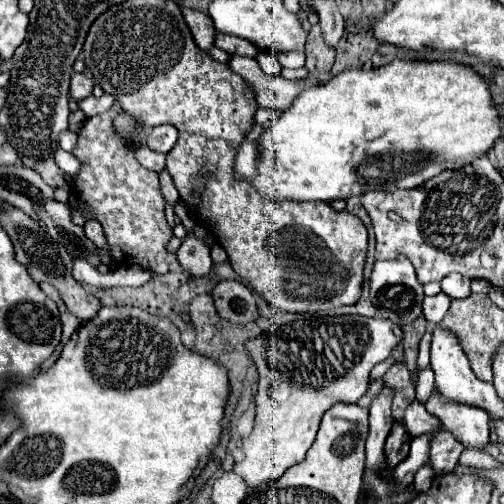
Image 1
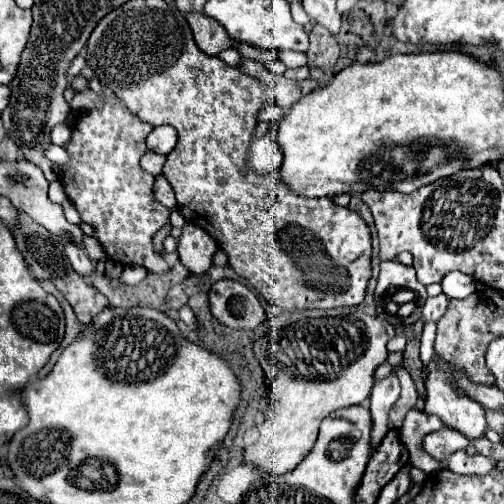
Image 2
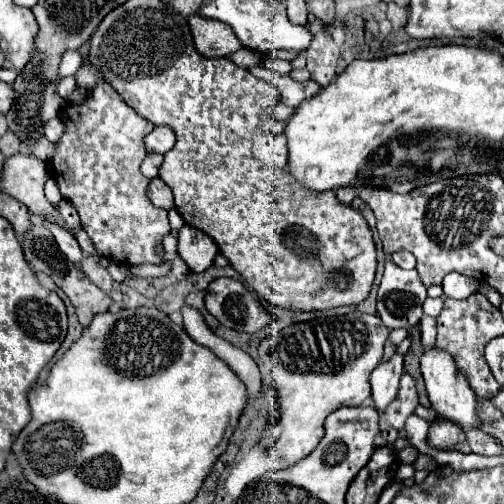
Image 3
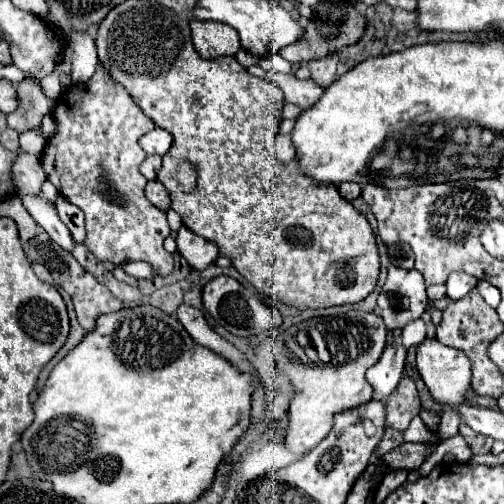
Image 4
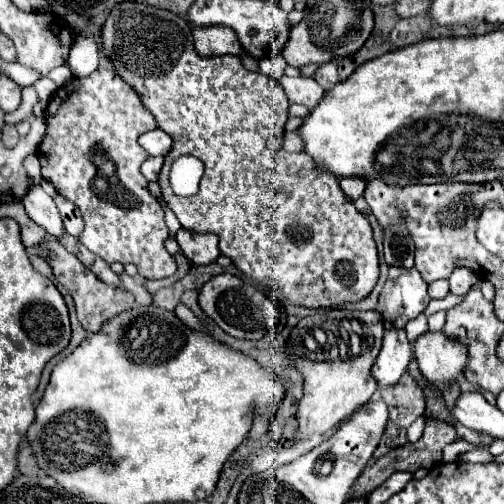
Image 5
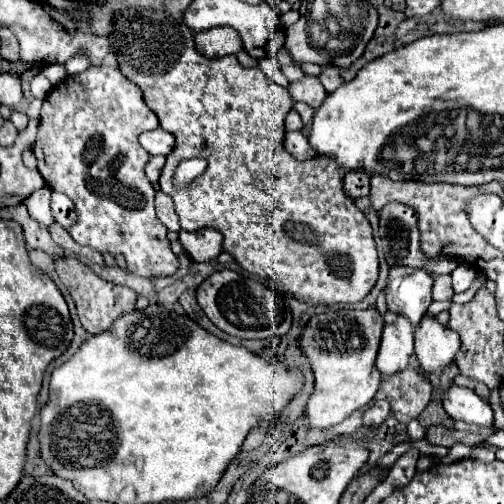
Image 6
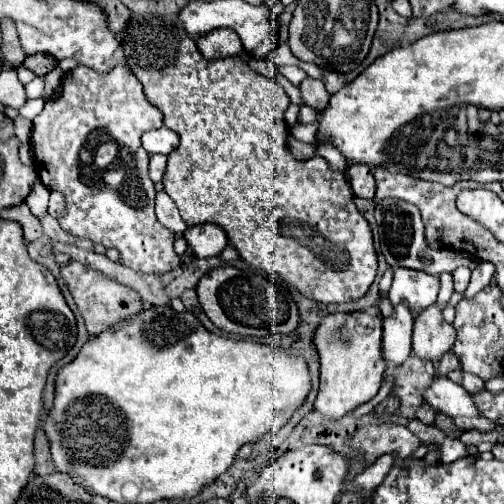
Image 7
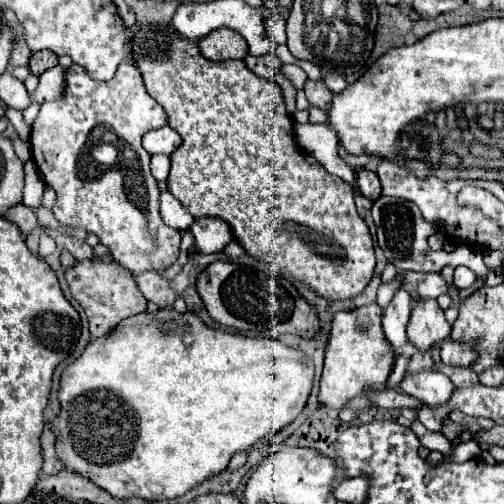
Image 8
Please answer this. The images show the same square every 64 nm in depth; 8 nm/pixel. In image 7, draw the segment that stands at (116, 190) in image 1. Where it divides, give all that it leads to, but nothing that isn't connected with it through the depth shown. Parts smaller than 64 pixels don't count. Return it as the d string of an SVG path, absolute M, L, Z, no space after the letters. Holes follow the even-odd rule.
M120 62L108 76L96 76L90 68L76 66L62 78L58 96L48 98L44 110L34 118L32 152L40 180L48 190L56 190L66 200L66 210L58 218L60 226L80 238L114 248L120 254L120 264L136 272L164 274L180 264L174 252L176 234L164 228L154 214L154 182L148 176L148 152L140 144L140 136L152 128L162 128L162 112L144 96L142 84L132 70Z

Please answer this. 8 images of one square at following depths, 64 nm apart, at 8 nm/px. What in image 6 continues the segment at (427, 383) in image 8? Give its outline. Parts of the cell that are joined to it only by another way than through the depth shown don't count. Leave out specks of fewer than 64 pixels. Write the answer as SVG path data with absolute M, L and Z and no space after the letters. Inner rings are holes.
M450 384L450 388L442 396L442 406L452 420L462 420L476 426L490 426L494 428L494 412L488 402L484 402L478 394L470 388L462 388Z

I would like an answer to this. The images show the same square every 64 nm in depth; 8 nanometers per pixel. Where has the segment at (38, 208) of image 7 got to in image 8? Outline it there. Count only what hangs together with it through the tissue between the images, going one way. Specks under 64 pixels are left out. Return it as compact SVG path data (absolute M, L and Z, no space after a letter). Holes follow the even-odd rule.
M30 158L28 162L24 162L24 204L30 206L32 210L38 208L42 204L42 190L44 190L44 182L40 178L40 172L34 164L34 160Z

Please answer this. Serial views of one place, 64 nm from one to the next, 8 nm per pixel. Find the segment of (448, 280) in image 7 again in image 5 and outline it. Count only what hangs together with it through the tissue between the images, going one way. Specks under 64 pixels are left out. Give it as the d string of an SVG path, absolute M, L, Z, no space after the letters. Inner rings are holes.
M434 280L432 284L430 284L430 288L428 288L428 294L430 294L430 298L434 298L434 300L442 300L442 298L446 298L448 294L450 294L450 287L448 280Z

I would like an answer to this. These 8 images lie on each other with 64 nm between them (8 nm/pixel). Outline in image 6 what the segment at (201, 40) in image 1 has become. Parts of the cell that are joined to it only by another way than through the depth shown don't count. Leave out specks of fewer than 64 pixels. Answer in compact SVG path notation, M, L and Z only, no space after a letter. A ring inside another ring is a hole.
M212 28L208 32L198 32L194 36L196 48L206 56L206 58L222 58L228 54L238 54L242 50L242 40L240 36L228 28Z

